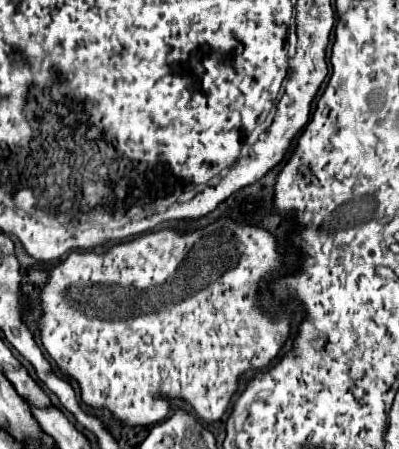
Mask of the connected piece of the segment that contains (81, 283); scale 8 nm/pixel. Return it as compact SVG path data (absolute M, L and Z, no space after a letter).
M220 218L216 224L210 224L198 232L190 234L180 234L176 230L160 230L160 232L150 232L142 234L130 242L122 242L112 246L108 252L72 252L62 264L54 266L50 272L50 278L46 286L42 288L42 320L40 320L40 334L42 334L42 344L52 356L52 360L80 384L82 390L82 400L92 406L92 408L108 408L114 418L122 420L126 426L152 426L168 416L170 410L170 396L160 390L162 386L170 384L172 380L186 380L186 382L172 382L178 384L178 396L184 398L190 406L194 406L196 414L204 422L214 422L220 420L222 414L228 408L228 402L232 394L238 391L238 379L243 373L253 370L262 370L278 356L282 344L286 342L290 334L288 326L288 316L278 316L270 318L264 314L264 306L258 300L258 282L262 276L280 270L280 254L276 248L276 240L270 232L264 228L256 226L246 226L246 224L236 224L232 220Z

